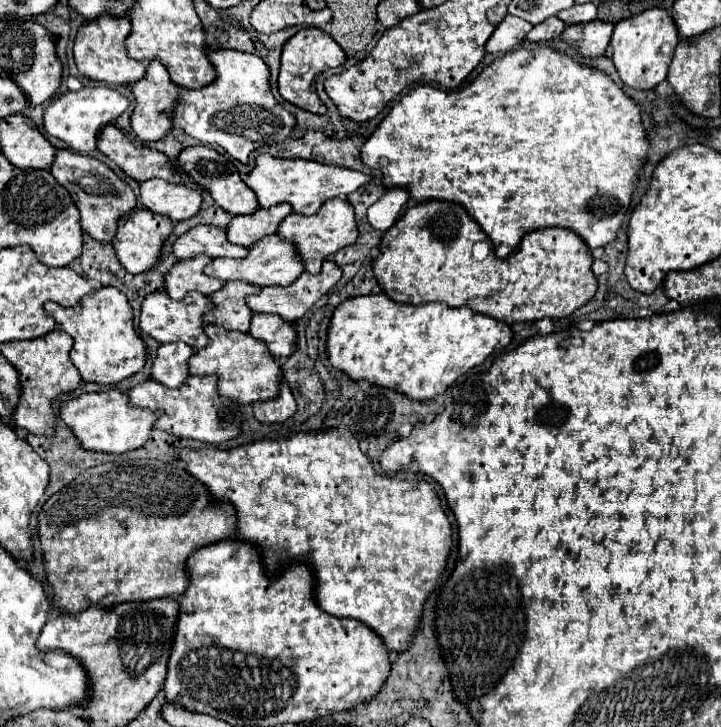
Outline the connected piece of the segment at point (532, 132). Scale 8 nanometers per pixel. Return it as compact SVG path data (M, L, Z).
M534 46L534 48L516 48L500 58L496 58L490 66L486 66L478 78L464 86L454 90L442 90L434 88L430 84L418 84L408 94L400 98L398 104L392 106L392 110L384 116L384 120L378 124L378 128L372 132L372 136L362 146L362 162L368 168L380 170L384 174L384 186L386 188L406 188L410 198L414 202L428 202L428 200L446 200L456 202L470 214L472 220L480 224L480 228L486 232L486 236L494 244L496 258L506 258L520 242L520 238L532 230L558 226L568 228L576 232L590 250L598 246L606 246L616 238L618 228L622 226L624 214L628 212L630 196L640 172L640 166L648 152L648 140L644 134L644 128L640 124L640 108L632 98L628 98L618 84L614 84L606 74L588 68L584 64L574 62L564 52L556 52L548 46Z

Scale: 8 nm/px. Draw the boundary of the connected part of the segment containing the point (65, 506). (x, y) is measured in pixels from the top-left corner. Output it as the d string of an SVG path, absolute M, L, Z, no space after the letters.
M118 460L80 472L64 490L50 496L38 514L38 538L46 584L54 588L52 604L68 616L90 606L116 606L154 598L178 598L188 586L186 558L200 546L234 534L234 506L212 504L206 488L180 462Z

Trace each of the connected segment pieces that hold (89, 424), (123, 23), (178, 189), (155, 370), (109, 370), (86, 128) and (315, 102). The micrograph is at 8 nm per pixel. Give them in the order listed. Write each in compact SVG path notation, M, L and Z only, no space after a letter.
M120 390L80 394L60 404L60 420L72 430L80 446L84 446L84 450L104 454L122 454L140 448L148 440L156 418L158 414L148 408L130 406L126 394Z
M106 14L80 26L74 40L74 62L78 72L90 80L106 82L106 84L126 84L126 82L140 80L144 76L144 64L128 58L124 46L128 34L130 34L130 20L126 16L116 18Z
M146 180L140 184L142 206L168 216L174 222L192 218L202 204L202 196L180 184L170 184L166 180Z
M184 342L160 344L156 360L152 364L152 380L168 388L182 386L188 378L188 358L192 352L194 350Z
M102 286L70 308L46 302L44 310L56 320L58 330L64 330L72 336L74 348L70 352L70 360L78 368L84 382L116 384L142 370L146 362L146 346L142 338L136 336L128 300L114 286Z
M90 86L78 92L64 92L54 98L44 112L44 130L50 136L64 140L74 152L92 152L96 148L96 134L128 108L128 98L108 86Z
M304 28L298 34L294 34L282 50L282 66L280 66L280 78L278 78L278 90L282 98L302 110L308 110L312 114L326 114L326 106L316 94L314 80L318 74L322 74L328 68L338 68L346 62L344 50L332 40L332 36L320 28Z

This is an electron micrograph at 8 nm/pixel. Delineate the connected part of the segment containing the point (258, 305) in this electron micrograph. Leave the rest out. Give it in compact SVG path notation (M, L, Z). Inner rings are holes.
M326 258L326 260L322 262L320 274L302 272L290 286L286 286L286 288L280 288L280 286L262 288L258 294L252 294L246 302L248 302L248 308L252 308L252 312L278 314L278 316L284 318L286 322L296 322L298 318L302 318L302 316L312 308L312 304L314 304L318 298L322 298L322 296L340 280L340 276L342 276L340 268L338 268L330 258Z

